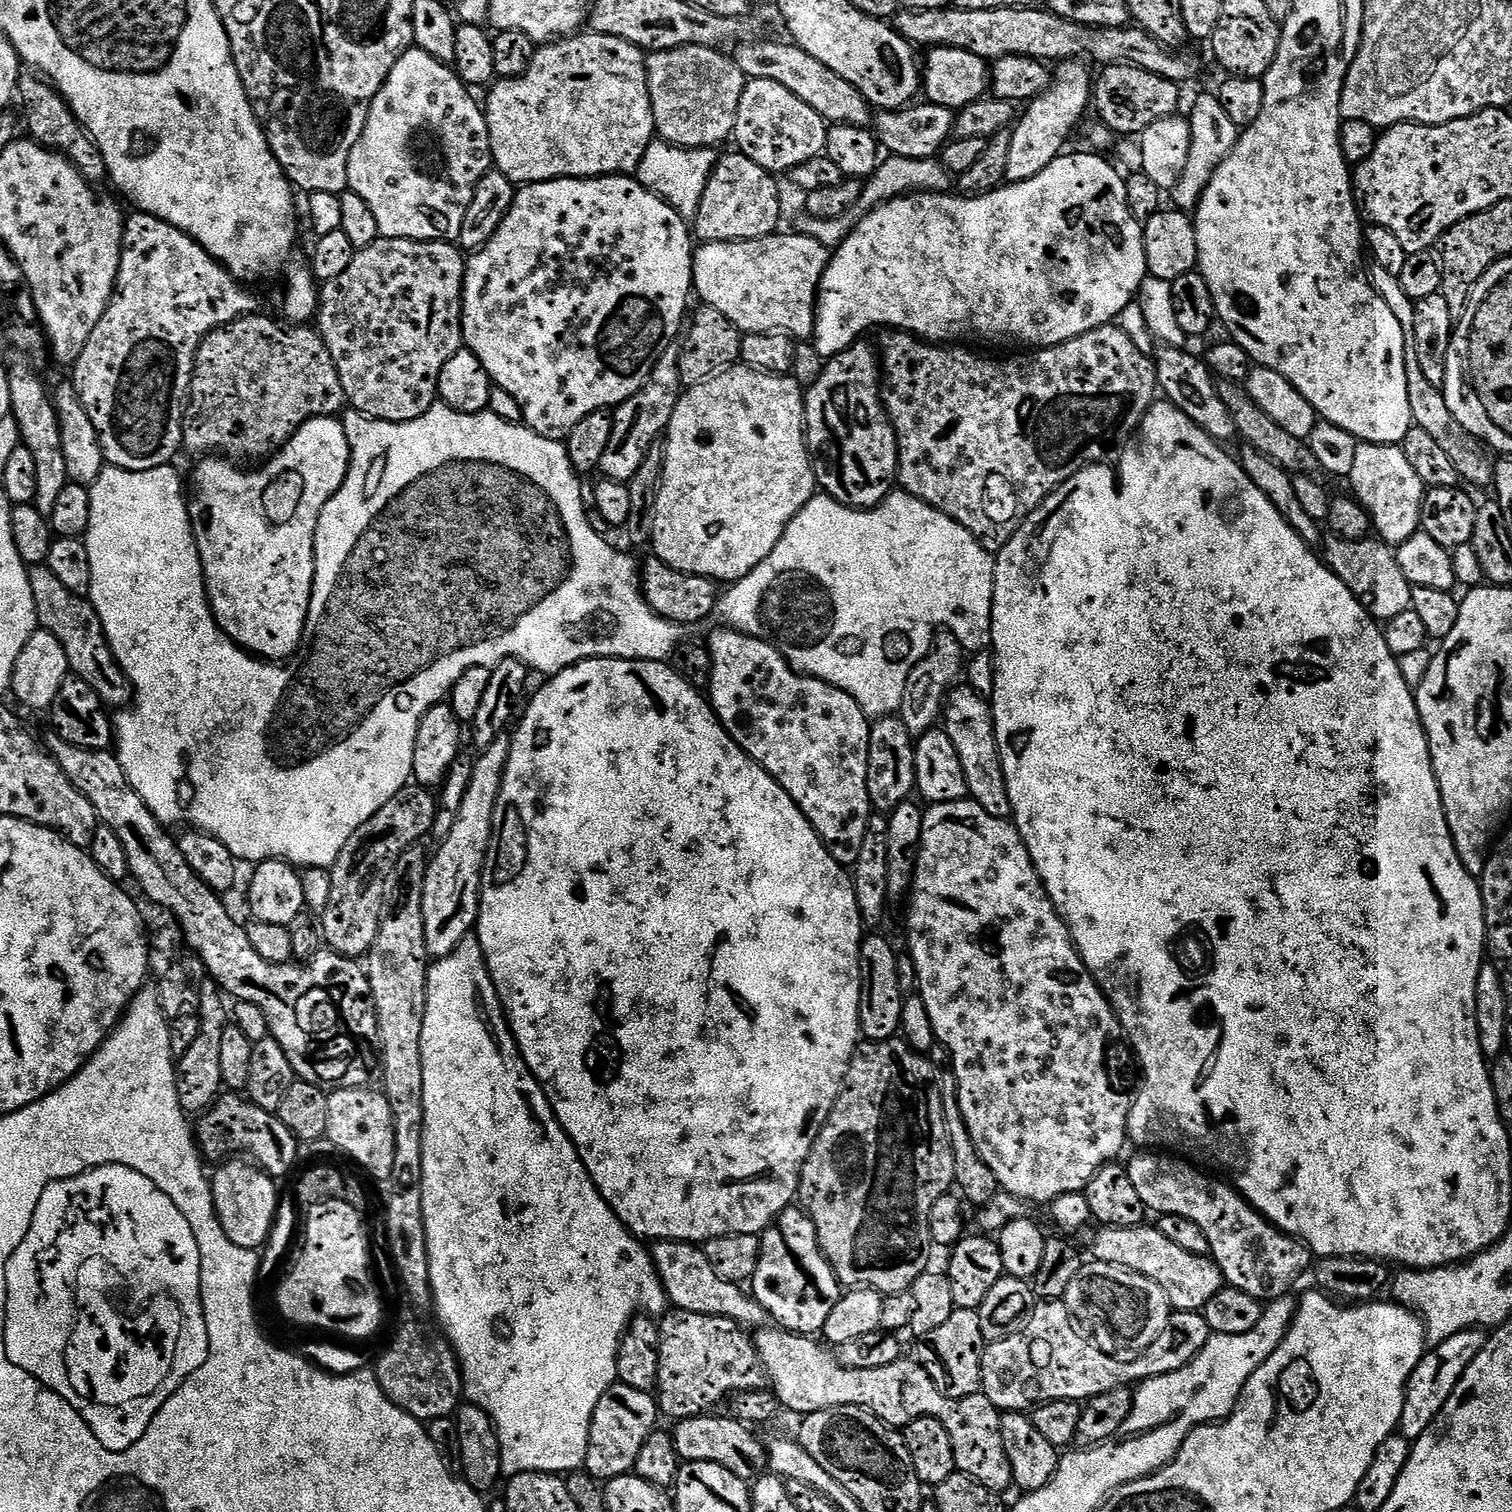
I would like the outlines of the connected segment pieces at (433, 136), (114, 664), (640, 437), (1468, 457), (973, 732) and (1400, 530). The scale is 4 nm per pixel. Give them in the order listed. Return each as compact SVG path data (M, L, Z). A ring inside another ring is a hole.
M413 46L401 54L382 90L372 99L372 109L368 111L368 124L364 127L364 135L360 143L354 146L354 150L350 150L348 186L364 199L366 206L370 206L374 222L378 222L378 230L383 239L392 240L391 242L452 242L459 237L467 208L474 201L475 187L493 167L488 118L485 109L481 105L479 108L475 98L468 92L471 92L469 85L465 84L449 65Z
M47 566L29 567L30 590L35 619L43 631L54 634L58 642L62 642L62 650L66 650L66 658L71 675L78 677L94 694L100 697L105 705L123 709L134 700L134 689L124 669L120 667L117 653L112 653L113 645L104 634L104 627L91 599L76 596Z
M673 346L666 350L666 354L662 354L662 358L658 362L658 366L650 374L650 378L646 378L646 382L641 388L629 398L619 405L614 412L613 432L609 434L609 444L604 452L600 454L599 471L604 471L603 475L609 480L617 482L632 482L632 479L640 472L640 467L644 464L644 459L648 456L648 451L652 448L652 443L656 439L665 435L670 418L676 409L676 403L682 395L682 385L680 383L680 353L679 347Z
M1412 347L1406 350L1406 382L1408 383L1408 393L1410 394L1411 419L1414 424L1426 430L1434 438L1437 449L1446 459L1452 463L1452 468L1465 480L1465 485L1476 488L1493 487L1496 479L1496 464L1494 460L1484 453L1484 448L1460 425L1458 417L1452 413L1452 408L1448 405L1448 400L1443 395L1441 389L1430 386L1422 374L1422 366L1418 366L1418 354L1414 354ZM1468 483L1468 484L1467 484ZM1476 487L1476 488L1475 488Z
M953 688L944 705L942 732L950 738L950 742L954 742L958 762L962 762L968 796L975 800L978 806L982 806L986 814L997 816L999 820L1008 820L1012 814L1012 807L1006 790L1006 778L1000 761L996 727L992 721L989 701L985 697L983 700L972 688Z
M1389 447L1384 457L1372 468L1368 476L1368 484L1360 488L1359 503L1363 504L1372 518L1375 535L1380 535L1385 545L1399 546L1421 531L1420 507L1424 501L1425 484L1419 480L1413 467L1406 462L1404 453L1399 447Z

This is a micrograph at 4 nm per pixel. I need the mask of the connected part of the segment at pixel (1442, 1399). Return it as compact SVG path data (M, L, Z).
M1469 1330L1446 1338L1446 1342L1435 1345L1434 1350L1425 1351L1424 1357L1413 1370L1412 1377L1408 1379L1408 1386L1404 1390L1399 1435L1405 1436L1410 1442L1416 1442L1416 1439L1431 1426L1432 1419L1443 1408L1449 1407L1448 1399L1450 1394L1454 1394L1454 1386L1458 1386L1458 1382L1470 1366L1470 1362L1474 1362L1476 1355L1484 1349L1485 1339L1483 1331Z

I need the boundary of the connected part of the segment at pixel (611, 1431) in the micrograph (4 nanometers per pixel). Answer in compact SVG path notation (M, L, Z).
M619 1382L610 1386L606 1394L594 1406L594 1418L590 1422L588 1453L584 1459L587 1475L597 1482L607 1482L627 1476L633 1471L639 1451L657 1427L658 1400L651 1392L632 1389Z

